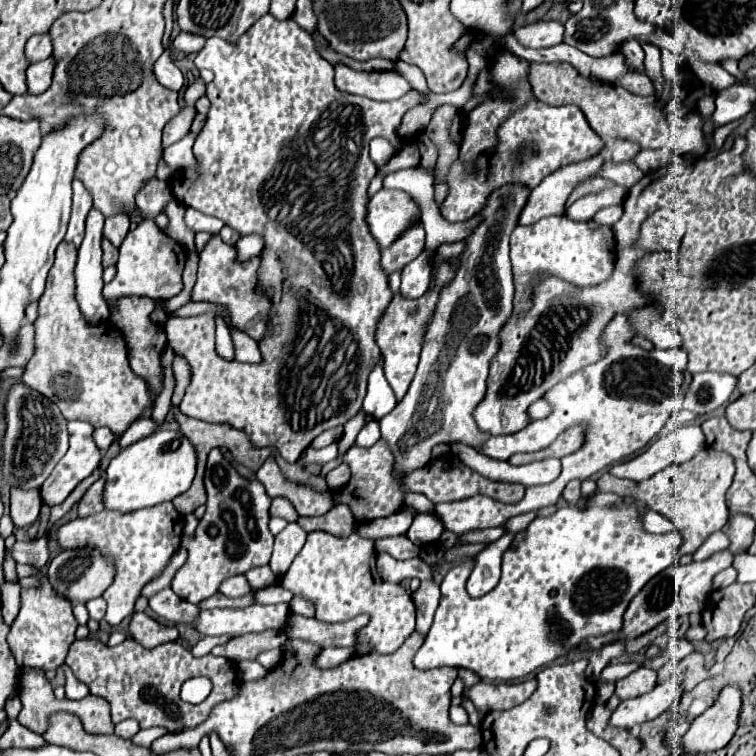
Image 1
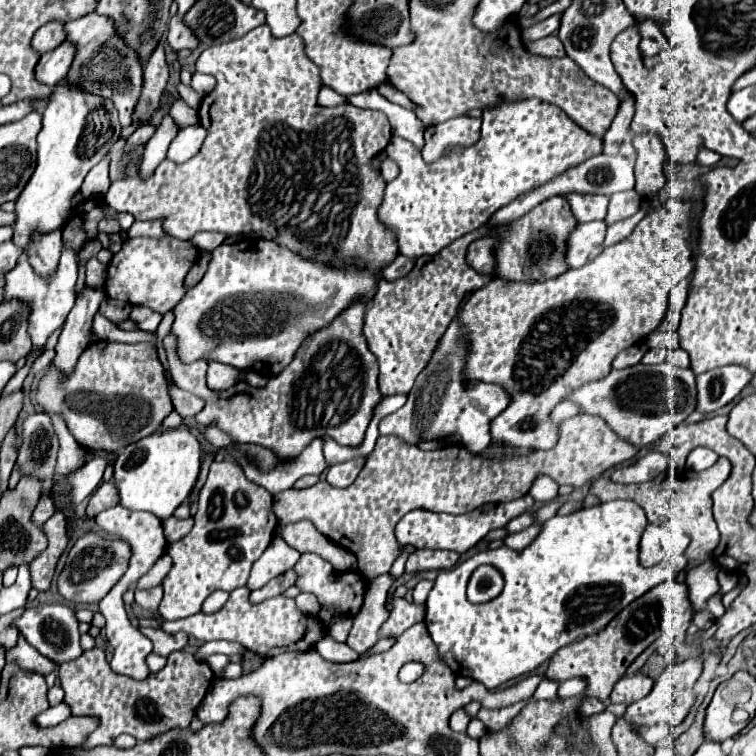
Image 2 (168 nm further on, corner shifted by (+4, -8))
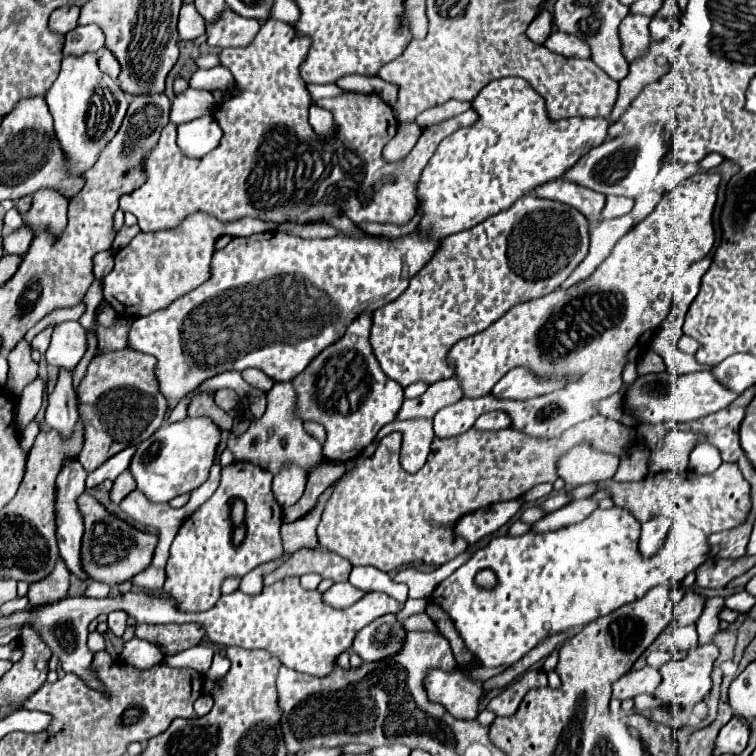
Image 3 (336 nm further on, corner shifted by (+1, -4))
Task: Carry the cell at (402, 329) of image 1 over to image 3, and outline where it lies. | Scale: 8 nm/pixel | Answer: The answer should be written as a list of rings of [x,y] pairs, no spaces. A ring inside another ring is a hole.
[[[524,195],[520,197],[508,211],[502,211],[494,217],[488,217],[484,223],[468,229],[468,231],[462,231],[460,235],[450,235],[446,237],[440,247],[436,249],[434,257],[410,279],[410,285],[408,289],[398,297],[394,299],[392,303],[380,307],[374,311],[372,315],[372,335],[370,335],[370,343],[372,343],[372,349],[374,349],[374,355],[378,357],[378,363],[382,367],[382,371],[398,381],[402,387],[408,387],[410,383],[418,383],[418,381],[424,381],[424,383],[434,383],[438,379],[446,379],[446,377],[452,377],[452,367],[448,367],[446,363],[446,353],[448,353],[448,347],[452,347],[456,341],[460,341],[462,337],[468,337],[468,335],[474,335],[482,329],[486,329],[490,323],[494,323],[496,319],[500,319],[510,307],[522,303],[522,301],[530,301],[530,299],[536,299],[536,297],[542,297],[550,291],[554,291],[556,287],[560,287],[566,277],[574,271],[574,267],[586,257],[588,253],[588,243],[590,243],[590,233],[588,233],[588,219],[584,219],[584,215],[580,215],[580,211],[576,211],[574,207],[570,205],[562,205],[558,201],[548,201],[548,199],[540,199],[536,195]]]

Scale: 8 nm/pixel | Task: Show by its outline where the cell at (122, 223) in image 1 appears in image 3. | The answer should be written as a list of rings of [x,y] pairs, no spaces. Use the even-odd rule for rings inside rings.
[[[108,249],[104,253],[98,253],[94,257],[94,275],[96,275],[96,279],[102,279],[104,275],[108,275],[112,271],[112,267],[114,267],[114,251],[112,249]]]

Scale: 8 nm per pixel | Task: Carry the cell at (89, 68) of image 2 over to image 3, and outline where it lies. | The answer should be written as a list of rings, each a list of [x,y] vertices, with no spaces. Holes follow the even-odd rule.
[[[102,49],[100,59],[98,59],[98,67],[100,67],[102,73],[106,73],[106,75],[110,75],[114,81],[118,81],[118,75],[120,75],[120,63],[118,63],[118,59],[112,55],[112,51]]]

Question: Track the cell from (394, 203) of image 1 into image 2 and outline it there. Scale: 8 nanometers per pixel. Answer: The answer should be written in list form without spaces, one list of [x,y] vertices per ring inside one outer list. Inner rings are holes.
[[[539,99],[505,101],[483,109],[481,137],[469,147],[449,147],[435,163],[425,163],[411,141],[393,137],[385,153],[399,165],[399,177],[387,183],[379,219],[397,231],[399,253],[435,255],[455,239],[483,227],[495,211],[521,193],[599,155],[603,141],[573,123],[561,109]]]

